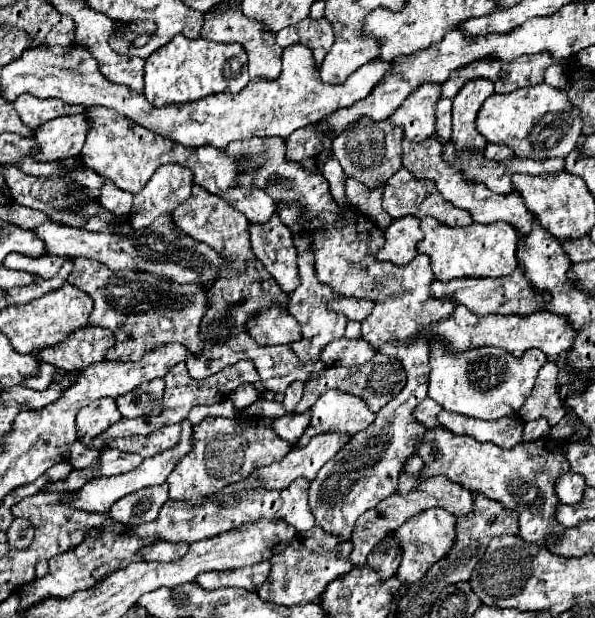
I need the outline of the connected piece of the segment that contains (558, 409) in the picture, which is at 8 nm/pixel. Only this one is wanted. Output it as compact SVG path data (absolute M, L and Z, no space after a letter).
M547 362L545 366L541 366L533 392L519 410L519 416L525 422L543 416L549 420L551 426L555 426L565 416L565 406L557 394L557 374L559 368L555 362Z

